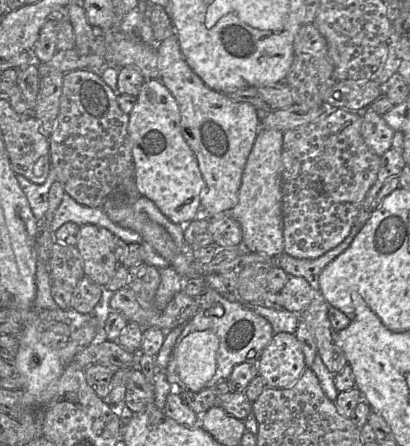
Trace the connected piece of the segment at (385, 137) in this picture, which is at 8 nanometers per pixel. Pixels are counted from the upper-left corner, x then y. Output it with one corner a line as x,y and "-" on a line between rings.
369,108
362,112
362,135
367,146
380,157
392,148
394,130

